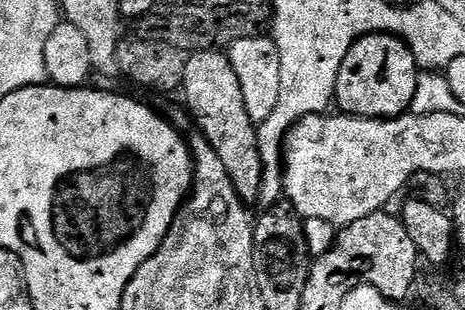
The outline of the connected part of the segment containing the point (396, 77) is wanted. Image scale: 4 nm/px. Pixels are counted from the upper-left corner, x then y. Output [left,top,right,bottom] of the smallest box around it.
[334,35,421,119]

